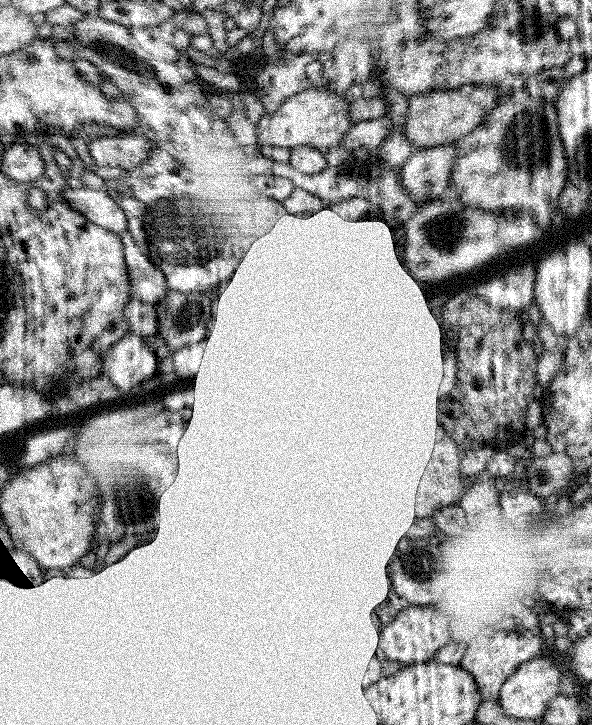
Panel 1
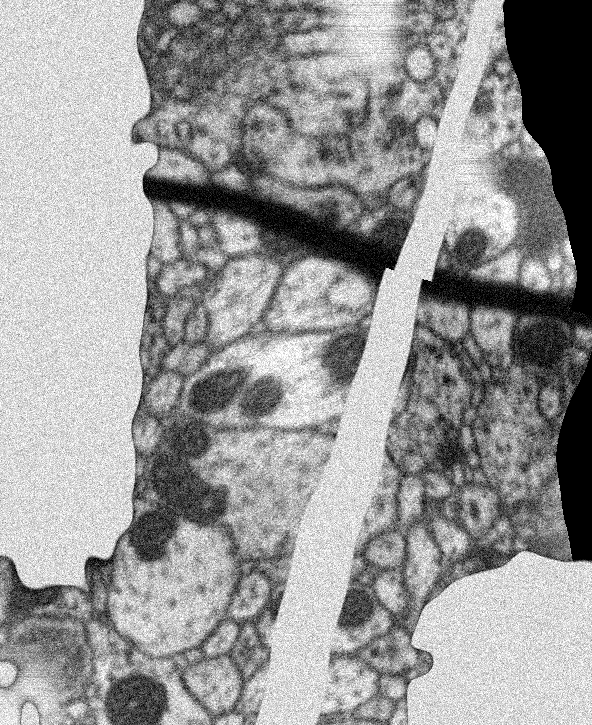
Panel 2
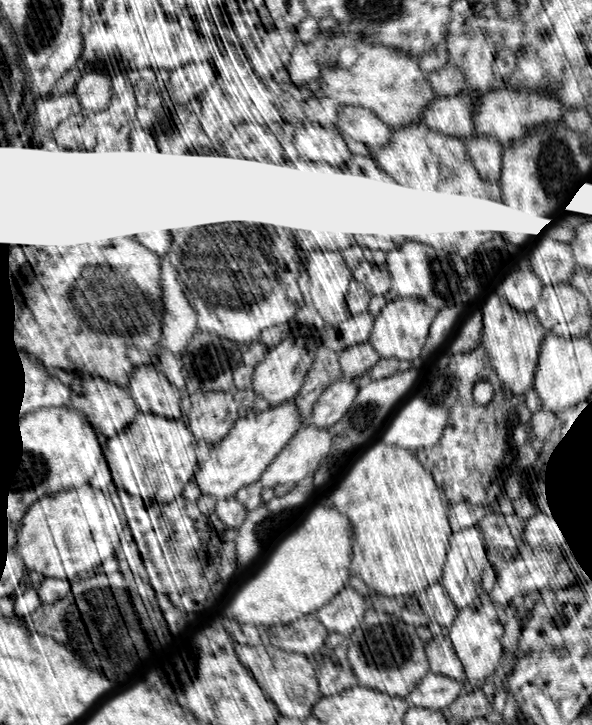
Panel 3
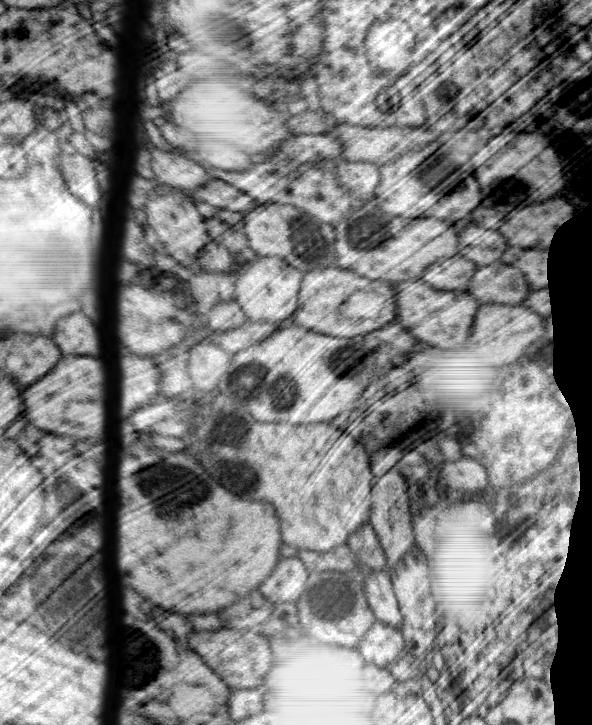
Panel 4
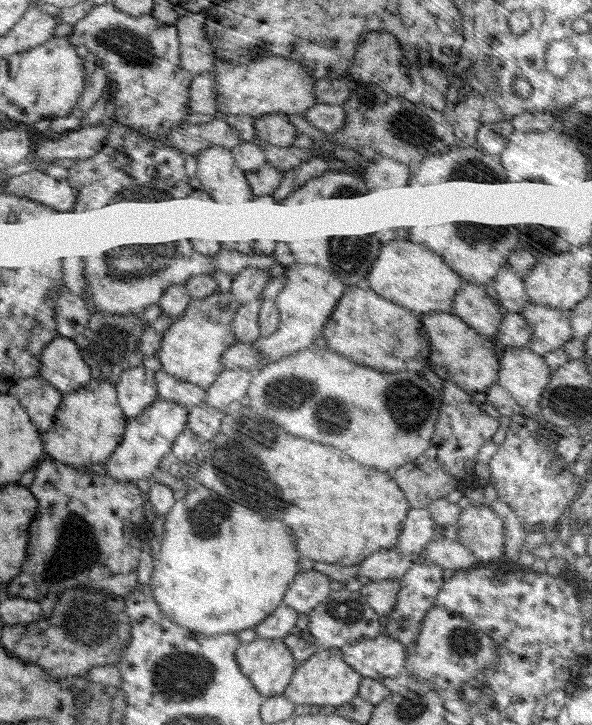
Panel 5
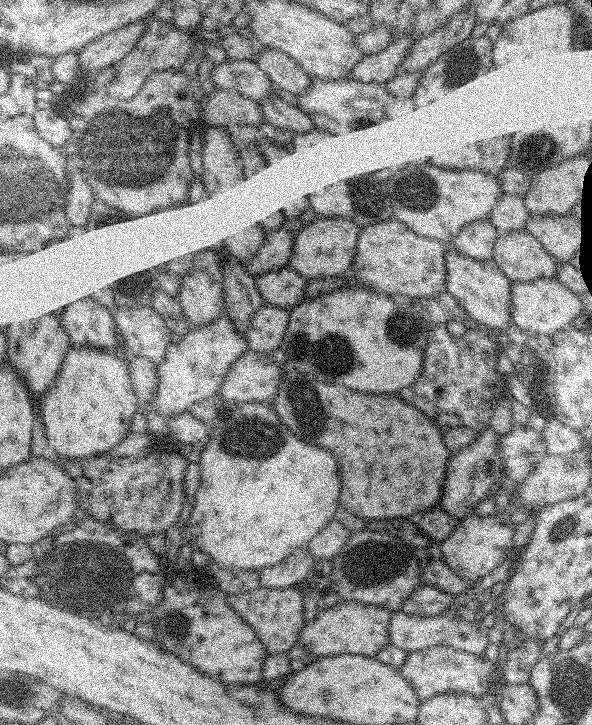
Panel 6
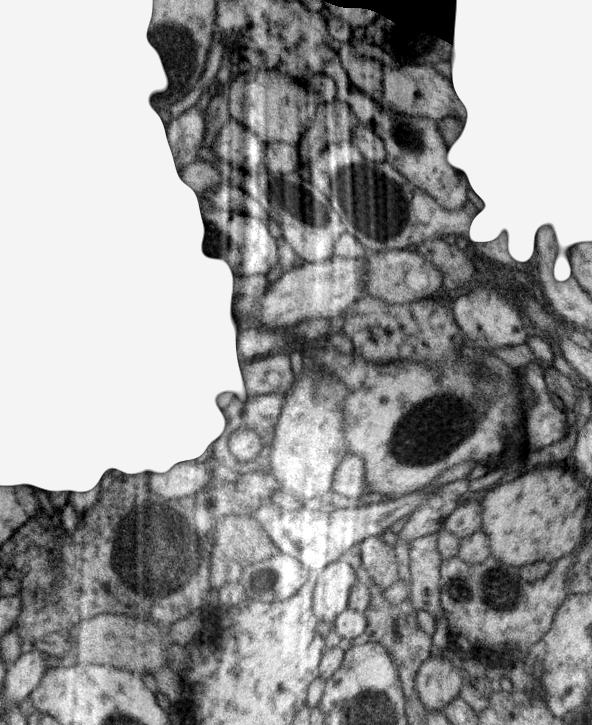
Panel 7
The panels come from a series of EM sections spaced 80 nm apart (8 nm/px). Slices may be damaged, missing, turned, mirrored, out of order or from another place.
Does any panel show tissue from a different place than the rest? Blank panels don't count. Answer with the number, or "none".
7

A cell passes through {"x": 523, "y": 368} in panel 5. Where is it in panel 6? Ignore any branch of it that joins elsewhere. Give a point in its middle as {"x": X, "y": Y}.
{"x": 537, "y": 308}

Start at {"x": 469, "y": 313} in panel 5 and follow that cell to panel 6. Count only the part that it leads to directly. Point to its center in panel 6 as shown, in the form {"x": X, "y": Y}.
{"x": 478, "y": 242}

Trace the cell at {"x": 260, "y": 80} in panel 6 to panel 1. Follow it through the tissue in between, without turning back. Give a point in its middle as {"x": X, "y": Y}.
{"x": 276, "y": 188}

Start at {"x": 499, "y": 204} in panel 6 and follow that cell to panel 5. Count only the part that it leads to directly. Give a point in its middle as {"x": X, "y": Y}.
{"x": 510, "y": 286}

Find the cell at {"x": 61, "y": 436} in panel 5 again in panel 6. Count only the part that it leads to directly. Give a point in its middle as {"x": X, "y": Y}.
{"x": 87, "y": 413}

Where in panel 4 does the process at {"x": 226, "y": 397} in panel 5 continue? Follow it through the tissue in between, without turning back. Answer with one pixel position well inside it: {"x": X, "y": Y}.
{"x": 209, "y": 363}

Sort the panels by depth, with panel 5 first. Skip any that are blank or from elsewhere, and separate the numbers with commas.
5, 2, 1, 4, 3, 6

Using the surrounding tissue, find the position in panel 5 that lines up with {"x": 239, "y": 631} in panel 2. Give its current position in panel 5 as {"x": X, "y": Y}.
{"x": 299, "y": 620}

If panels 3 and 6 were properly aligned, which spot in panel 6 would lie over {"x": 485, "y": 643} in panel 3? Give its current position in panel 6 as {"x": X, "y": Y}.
{"x": 477, "y": 556}

